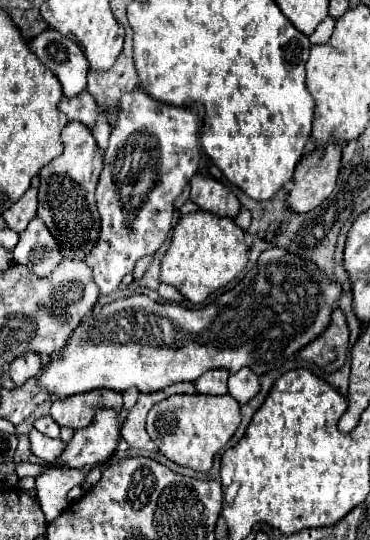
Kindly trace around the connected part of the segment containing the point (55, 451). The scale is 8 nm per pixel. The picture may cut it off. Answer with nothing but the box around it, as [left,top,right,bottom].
[29,429,65,463]

